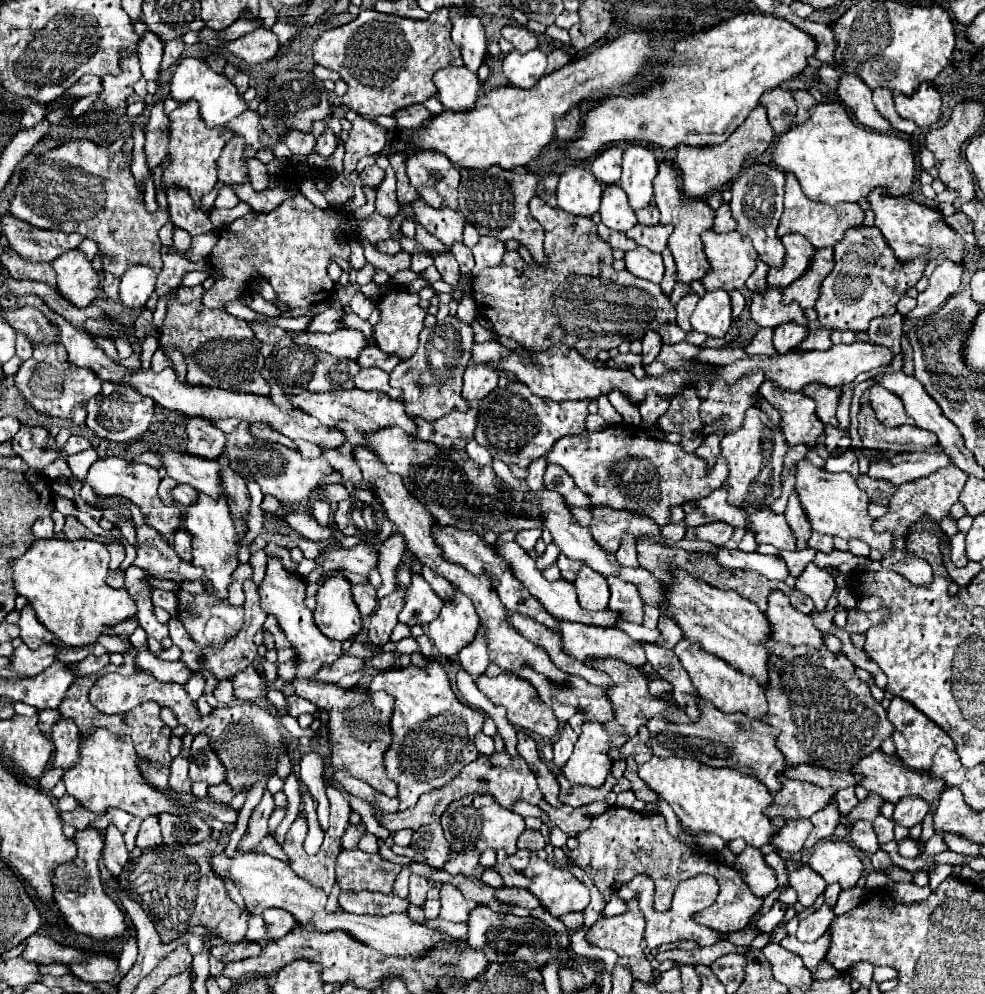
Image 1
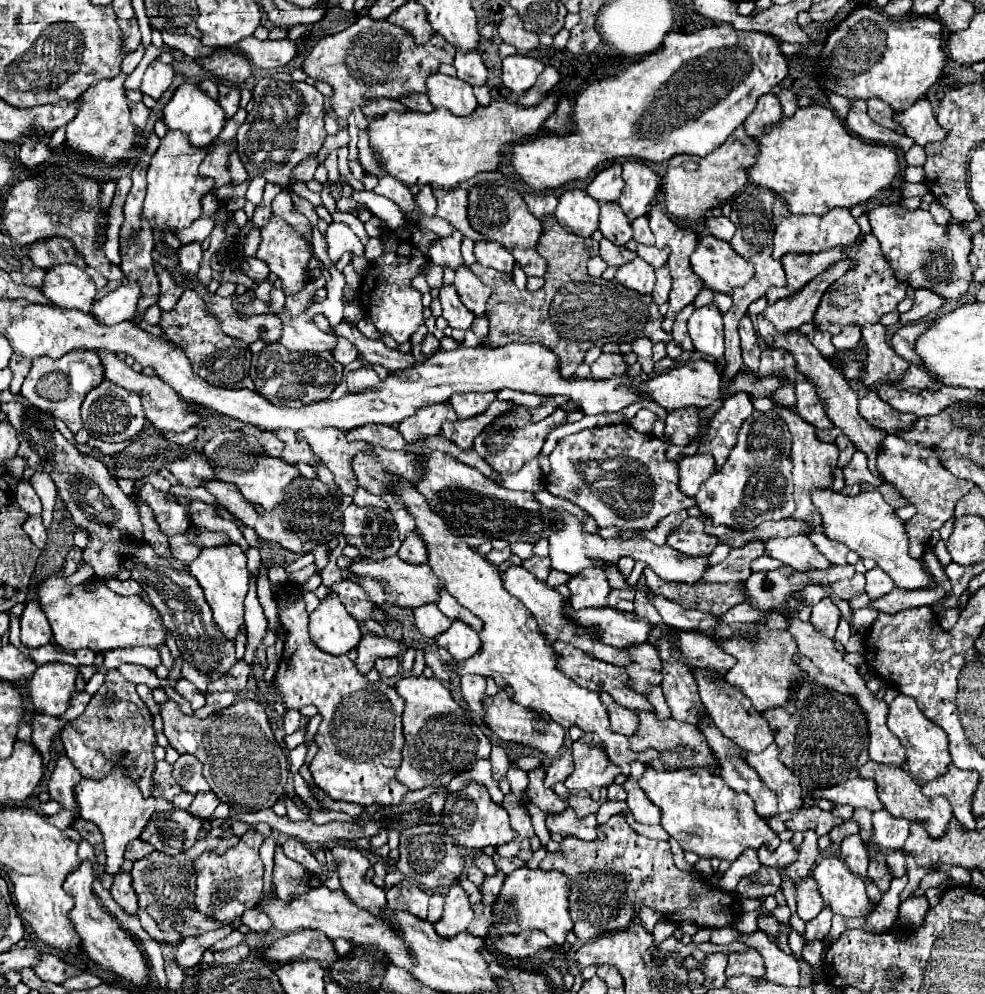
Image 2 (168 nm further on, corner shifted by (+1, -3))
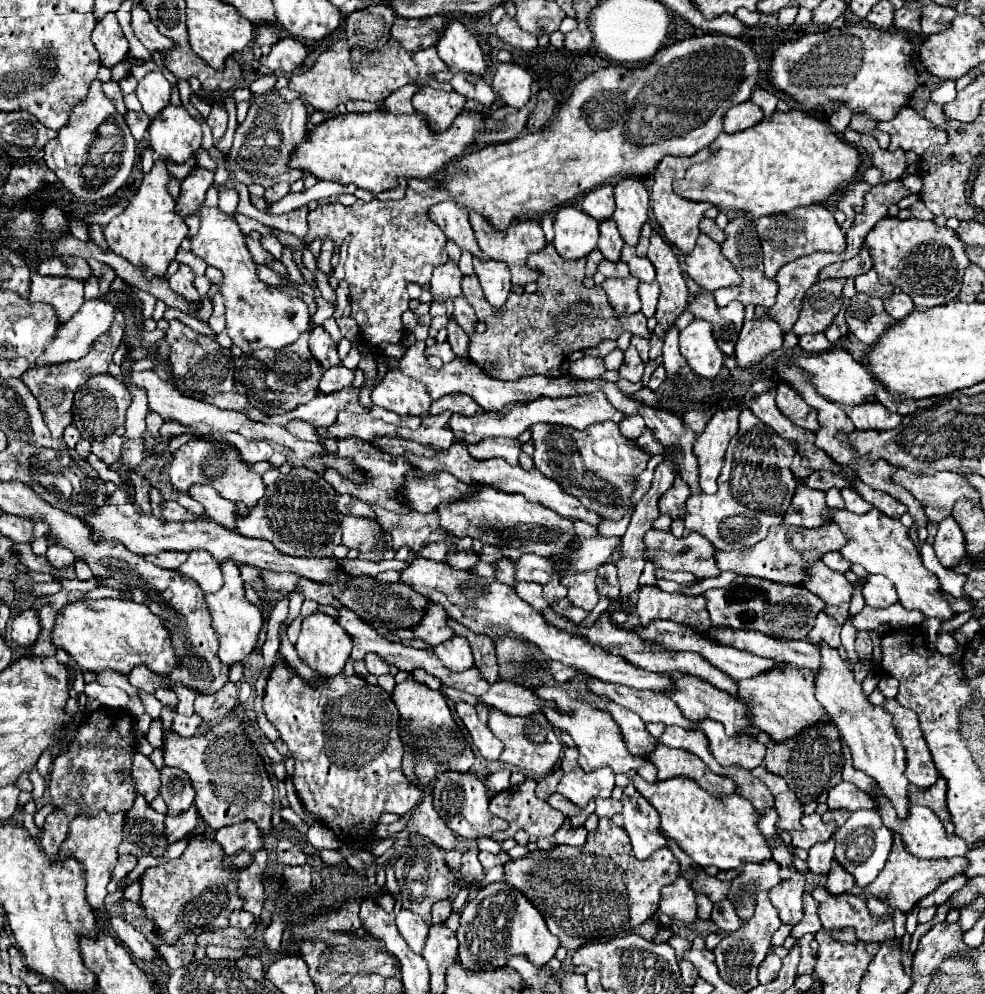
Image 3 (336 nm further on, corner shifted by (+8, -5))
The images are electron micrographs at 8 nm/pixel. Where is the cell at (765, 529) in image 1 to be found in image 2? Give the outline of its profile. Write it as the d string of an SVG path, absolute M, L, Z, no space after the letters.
M797 534L791 538L771 538L765 542L765 554L785 562L787 566L803 572L809 568L829 568L829 560L817 552L811 540L805 534Z

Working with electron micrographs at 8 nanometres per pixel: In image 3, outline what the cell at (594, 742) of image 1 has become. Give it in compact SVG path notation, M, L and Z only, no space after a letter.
M566 748L562 758L562 780L558 784L558 794L566 796L580 808L592 798L608 798L614 790L614 772L608 767L592 772L584 772L578 766L578 752L576 748Z

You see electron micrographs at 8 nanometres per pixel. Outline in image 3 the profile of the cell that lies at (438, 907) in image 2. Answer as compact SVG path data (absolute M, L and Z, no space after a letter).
M440 900L432 908L432 924L442 924L450 914L452 914L452 902L450 900Z

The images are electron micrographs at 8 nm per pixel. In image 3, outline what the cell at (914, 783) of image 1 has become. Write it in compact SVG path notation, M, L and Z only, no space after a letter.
M876 788L878 794L878 812L884 820L884 826L888 826L894 834L900 834L904 840L904 846L908 848L908 852L912 852L912 856L916 858L928 858L928 860L936 860L936 858L952 858L952 856L964 856L968 852L968 846L964 840L960 840L958 836L948 838L944 832L944 824L940 824L938 816L924 806L910 806L910 816L908 818L898 818L896 810L892 808L892 804L888 804L888 800L882 796L880 788Z

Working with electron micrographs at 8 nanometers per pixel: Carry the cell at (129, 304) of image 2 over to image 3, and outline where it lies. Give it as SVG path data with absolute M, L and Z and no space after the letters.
M98 298L98 300L84 302L82 308L76 312L76 316L72 316L68 322L64 322L60 326L60 332L56 332L54 340L48 344L48 348L44 348L44 356L40 356L40 360L36 360L36 364L32 364L32 368L46 366L46 364L52 366L52 364L64 364L64 362L70 362L70 360L80 360L82 356L86 356L90 352L96 338L108 330L114 314L116 314L116 306L110 304L108 300Z

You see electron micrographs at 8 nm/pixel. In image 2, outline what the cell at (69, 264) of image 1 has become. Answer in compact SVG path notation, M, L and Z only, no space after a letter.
M59 264L47 270L41 290L55 306L63 308L89 312L95 302L95 284L91 276L71 264Z

